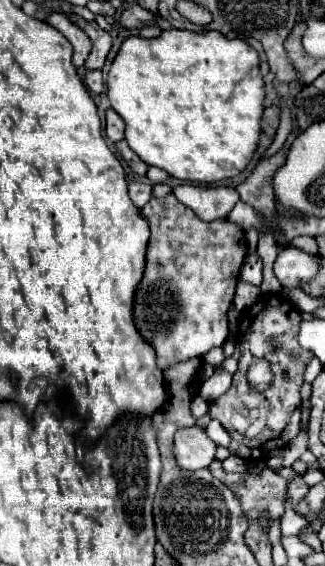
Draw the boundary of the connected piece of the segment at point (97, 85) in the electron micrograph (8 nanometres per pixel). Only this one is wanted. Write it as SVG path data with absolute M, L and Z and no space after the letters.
M87 70L83 82L85 82L85 86L93 94L101 94L103 92L103 76L101 76L101 70Z

